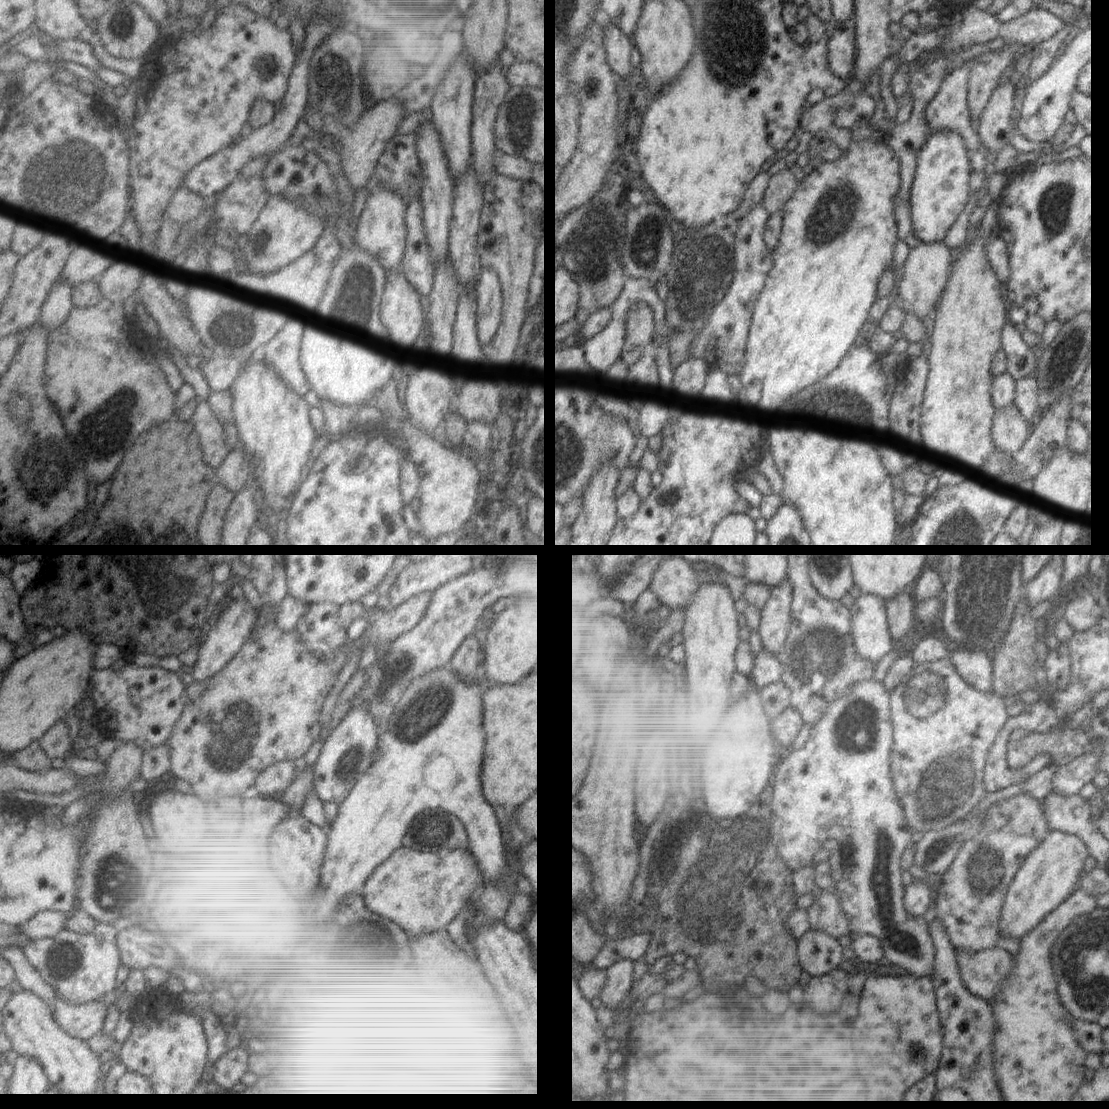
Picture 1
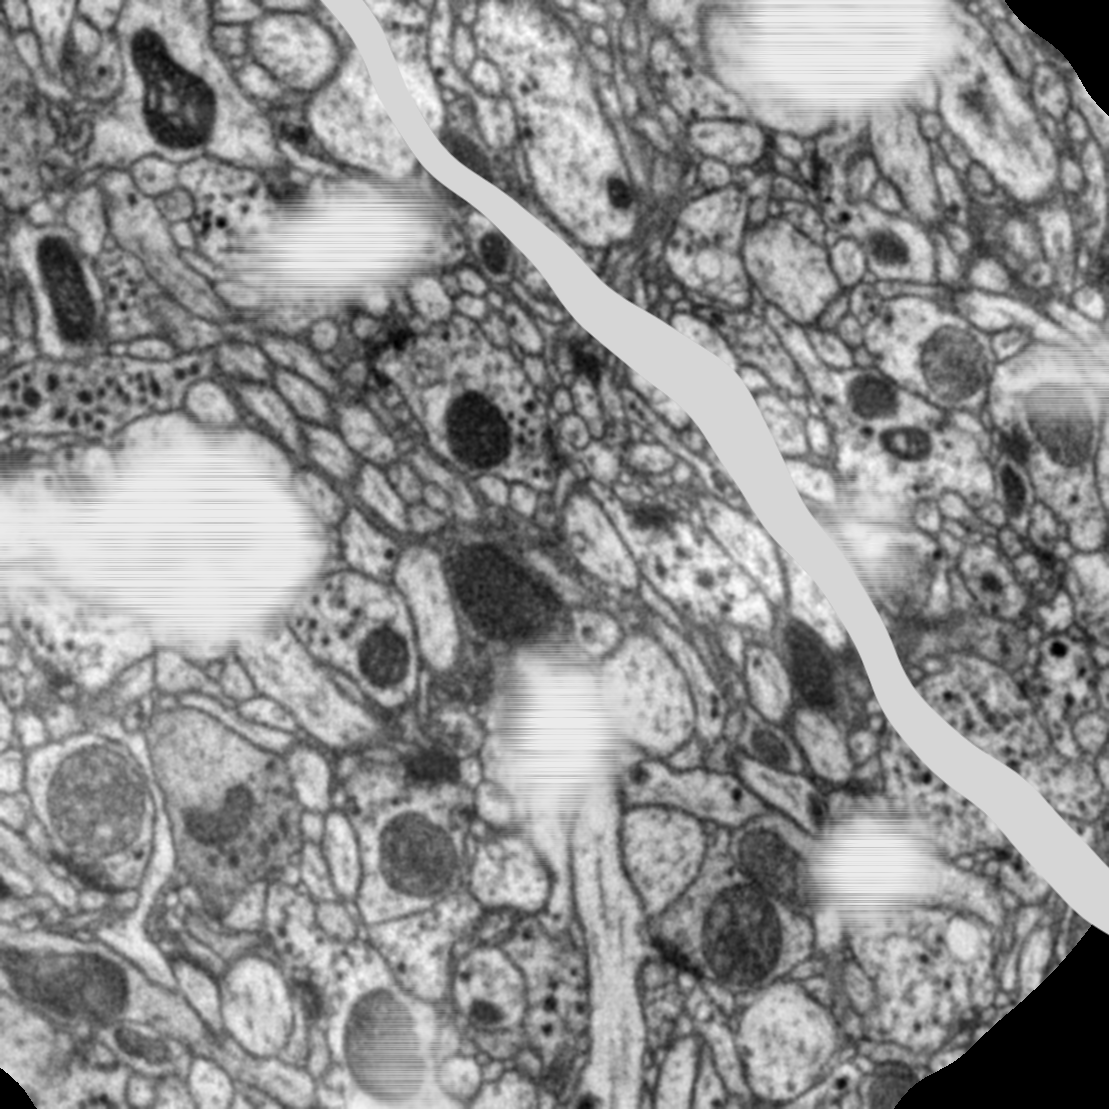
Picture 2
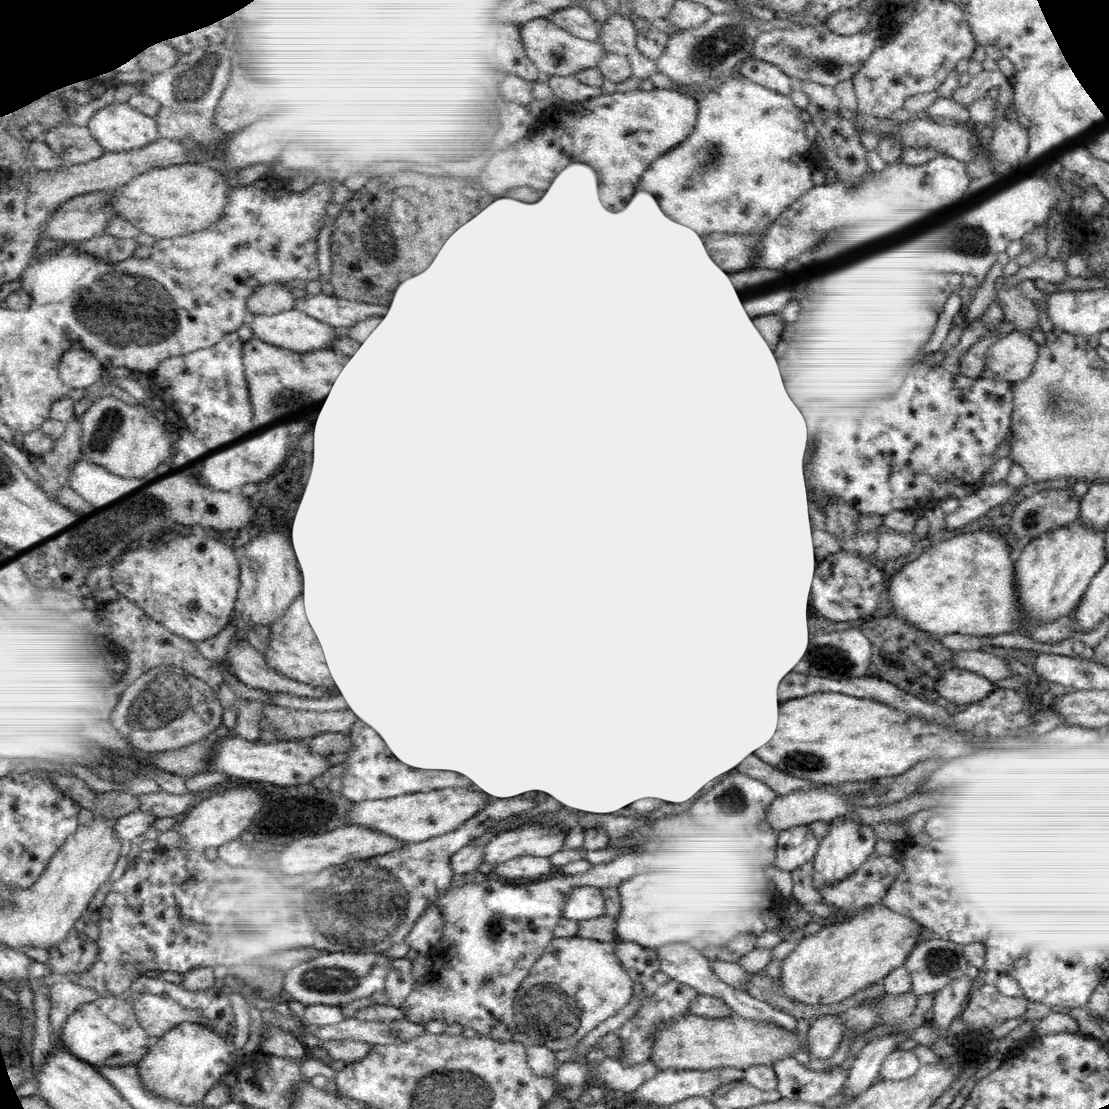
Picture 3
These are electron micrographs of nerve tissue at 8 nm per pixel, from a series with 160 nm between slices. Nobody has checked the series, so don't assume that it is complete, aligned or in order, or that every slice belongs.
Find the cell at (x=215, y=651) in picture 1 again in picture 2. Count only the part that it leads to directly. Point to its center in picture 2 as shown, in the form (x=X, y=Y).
(x=339, y=848)

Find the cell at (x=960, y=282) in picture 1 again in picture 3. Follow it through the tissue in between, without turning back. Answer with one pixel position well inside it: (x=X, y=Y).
(x=847, y=956)

